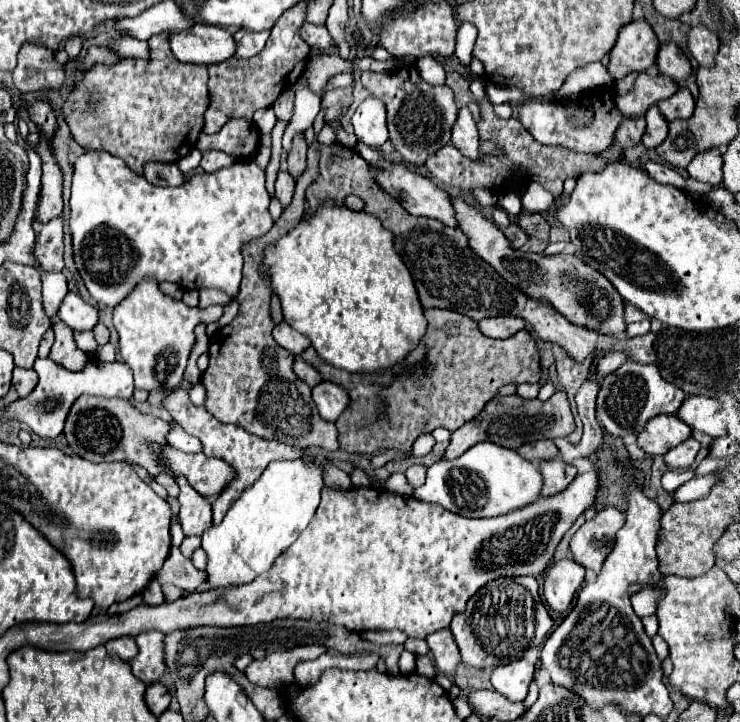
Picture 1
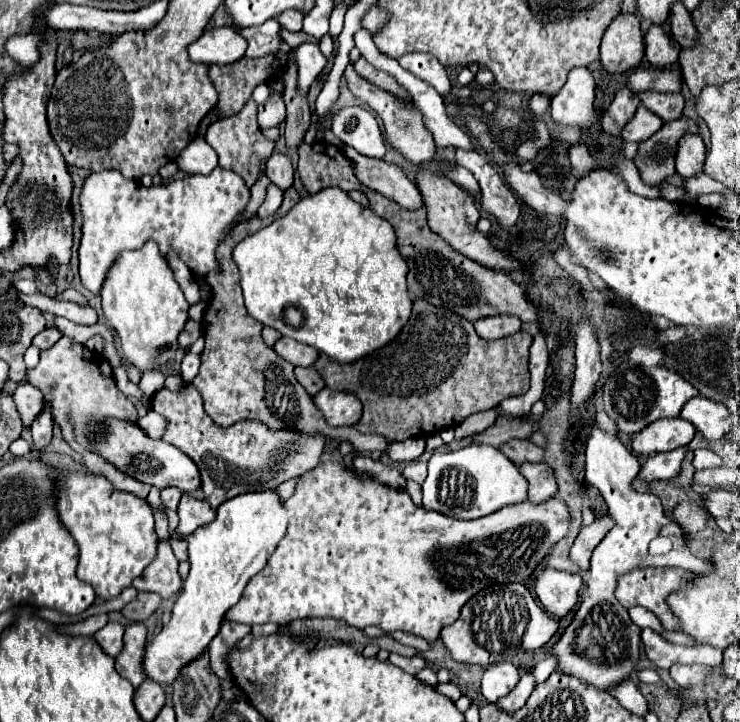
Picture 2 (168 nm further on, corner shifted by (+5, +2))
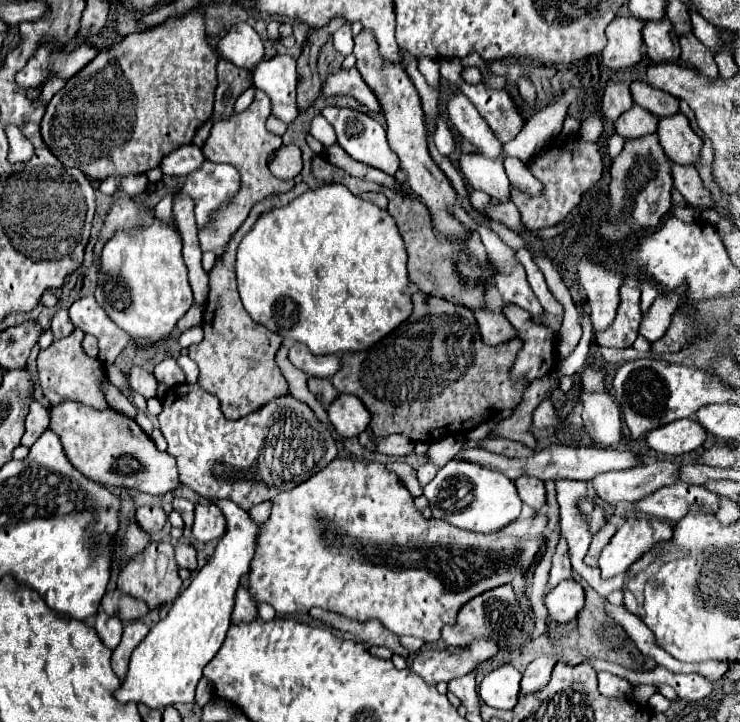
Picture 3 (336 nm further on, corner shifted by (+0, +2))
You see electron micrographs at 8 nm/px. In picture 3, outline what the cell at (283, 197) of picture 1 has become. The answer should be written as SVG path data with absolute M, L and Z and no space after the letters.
M283 145L269 163L271 173L277 179L295 179L301 173L301 151L295 145Z

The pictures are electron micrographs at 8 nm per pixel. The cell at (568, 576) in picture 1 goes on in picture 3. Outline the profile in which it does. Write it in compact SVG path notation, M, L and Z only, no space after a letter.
M573 579L561 581L545 595L545 607L549 611L549 617L557 623L573 621L581 611L583 603L585 603L583 587Z

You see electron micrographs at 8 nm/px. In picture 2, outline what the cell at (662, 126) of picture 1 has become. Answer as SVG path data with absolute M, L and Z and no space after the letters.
M638 107L636 115L630 119L630 123L626 123L626 127L622 129L622 139L624 141L634 141L634 143L642 143L644 139L650 139L660 127L662 127L662 119L658 119L656 115L652 115L646 107Z

